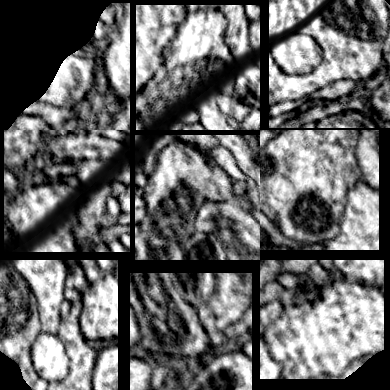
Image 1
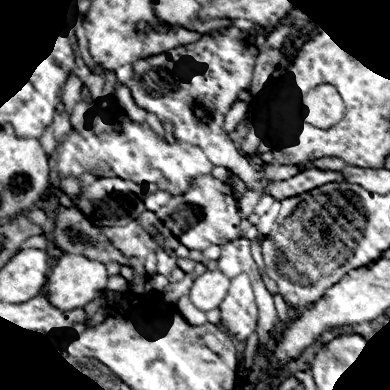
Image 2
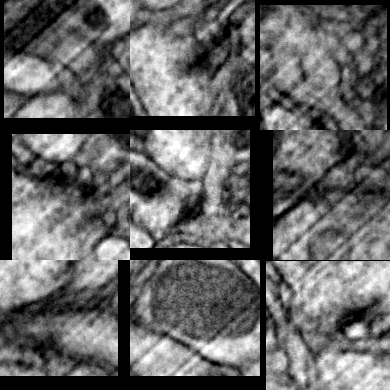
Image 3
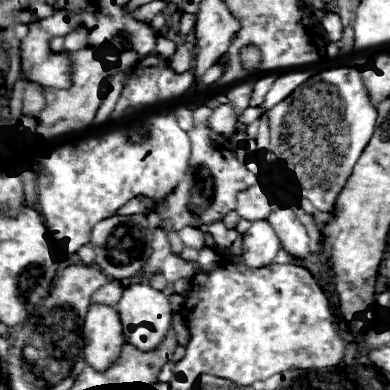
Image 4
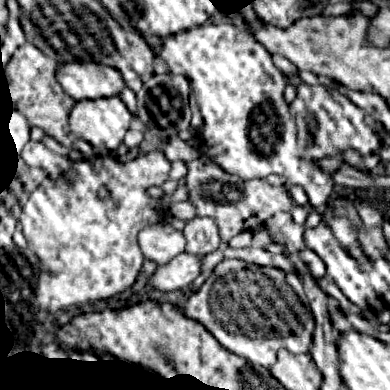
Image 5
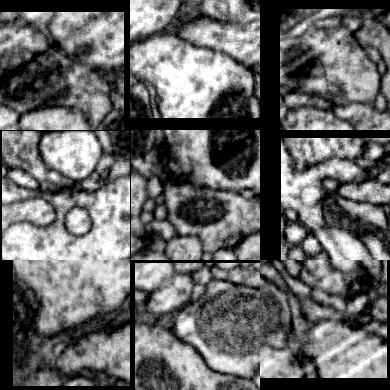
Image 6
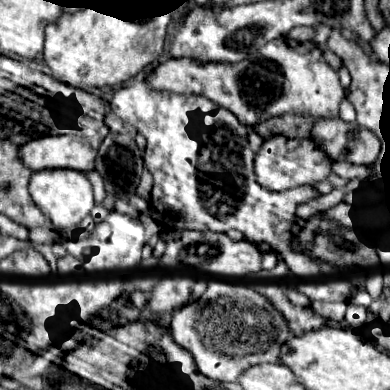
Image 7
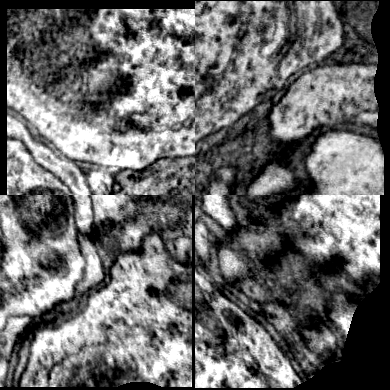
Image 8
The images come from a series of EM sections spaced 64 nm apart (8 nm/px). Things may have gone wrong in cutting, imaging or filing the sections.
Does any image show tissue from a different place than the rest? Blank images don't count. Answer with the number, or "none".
8

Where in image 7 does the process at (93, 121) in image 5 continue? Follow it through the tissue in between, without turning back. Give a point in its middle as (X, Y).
(64, 196)

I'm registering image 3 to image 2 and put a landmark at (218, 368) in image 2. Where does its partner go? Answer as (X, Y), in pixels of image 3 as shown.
(27, 284)

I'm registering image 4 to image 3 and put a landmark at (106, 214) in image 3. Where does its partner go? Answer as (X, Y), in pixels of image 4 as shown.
(220, 260)

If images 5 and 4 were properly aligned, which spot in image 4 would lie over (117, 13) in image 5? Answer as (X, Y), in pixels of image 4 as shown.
(33, 299)

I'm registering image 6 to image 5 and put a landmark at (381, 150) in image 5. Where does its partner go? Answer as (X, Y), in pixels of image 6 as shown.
(369, 161)

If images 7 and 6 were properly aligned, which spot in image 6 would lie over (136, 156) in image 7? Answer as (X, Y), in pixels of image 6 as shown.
(148, 104)

